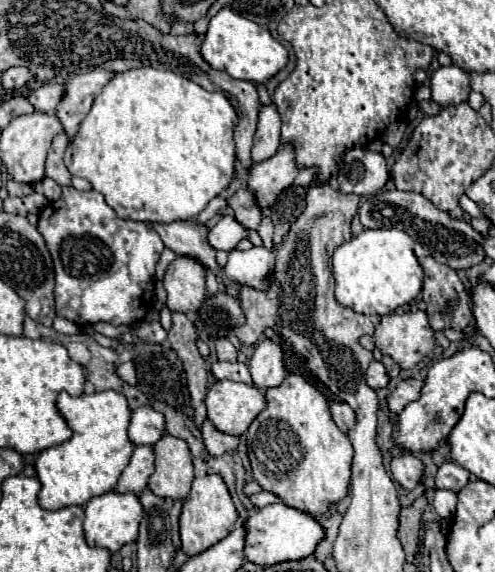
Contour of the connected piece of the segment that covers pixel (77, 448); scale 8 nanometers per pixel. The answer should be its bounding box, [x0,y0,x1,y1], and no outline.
[35,391,135,509]

